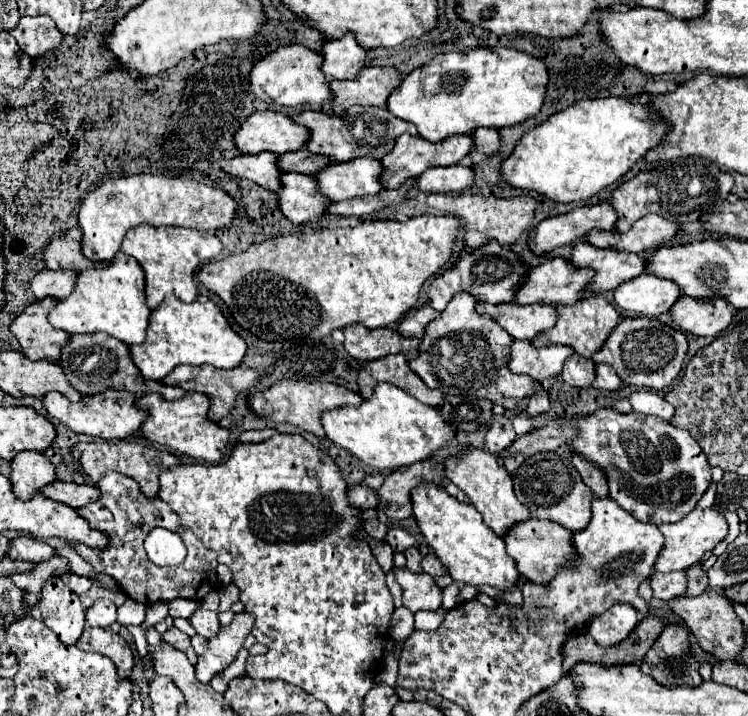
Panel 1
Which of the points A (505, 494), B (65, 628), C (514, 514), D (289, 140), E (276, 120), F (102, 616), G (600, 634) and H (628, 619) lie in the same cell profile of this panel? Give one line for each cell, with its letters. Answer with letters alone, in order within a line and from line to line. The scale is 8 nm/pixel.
A C
B
D E
F
G H

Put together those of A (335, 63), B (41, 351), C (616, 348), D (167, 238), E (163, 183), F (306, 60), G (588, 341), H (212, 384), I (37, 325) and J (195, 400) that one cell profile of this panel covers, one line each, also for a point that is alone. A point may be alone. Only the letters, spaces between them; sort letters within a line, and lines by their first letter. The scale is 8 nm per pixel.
A
B I
C
D
E
F
G
H
J

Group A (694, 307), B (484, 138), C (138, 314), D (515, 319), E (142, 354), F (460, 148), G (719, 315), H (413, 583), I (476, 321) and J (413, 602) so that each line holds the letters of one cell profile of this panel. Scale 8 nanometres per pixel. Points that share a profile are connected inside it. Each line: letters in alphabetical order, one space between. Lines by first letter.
A G
B
C
D
E
F
H J
I

